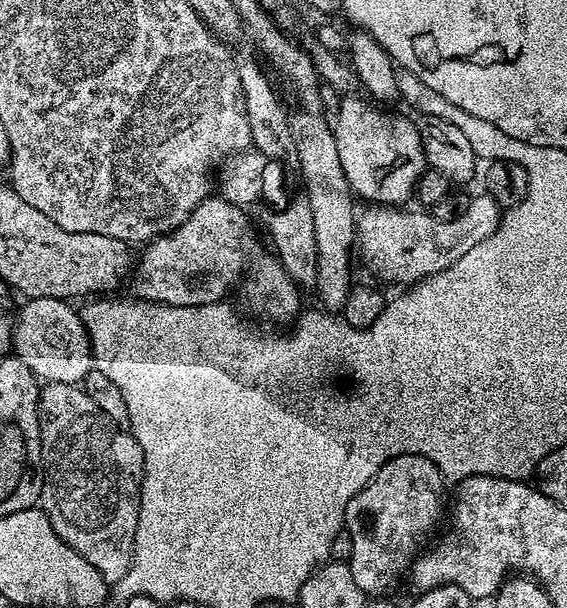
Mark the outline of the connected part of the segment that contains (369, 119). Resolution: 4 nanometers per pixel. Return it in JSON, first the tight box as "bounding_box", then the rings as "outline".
{"bounding_box":[331,94,427,206],"outline":[[[357,94],[346,95],[331,124],[335,146],[339,146],[339,162],[343,162],[343,174],[350,189],[360,199],[362,196],[369,200],[365,202],[377,206],[404,205],[404,200],[414,195],[418,178],[427,171],[417,125],[412,119],[409,121],[405,116],[384,112],[381,109],[384,107],[359,97]]]}

